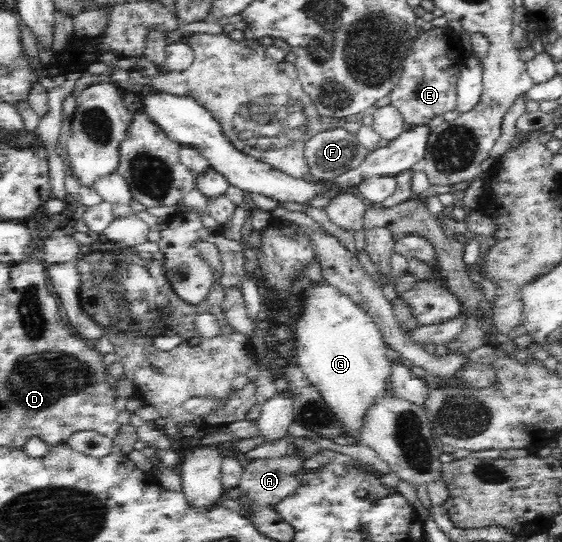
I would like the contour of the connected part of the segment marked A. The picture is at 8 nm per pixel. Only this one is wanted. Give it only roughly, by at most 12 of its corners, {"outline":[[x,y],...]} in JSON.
{"outline":[[255,459],[225,504],[253,520],[300,483],[305,460]]}

